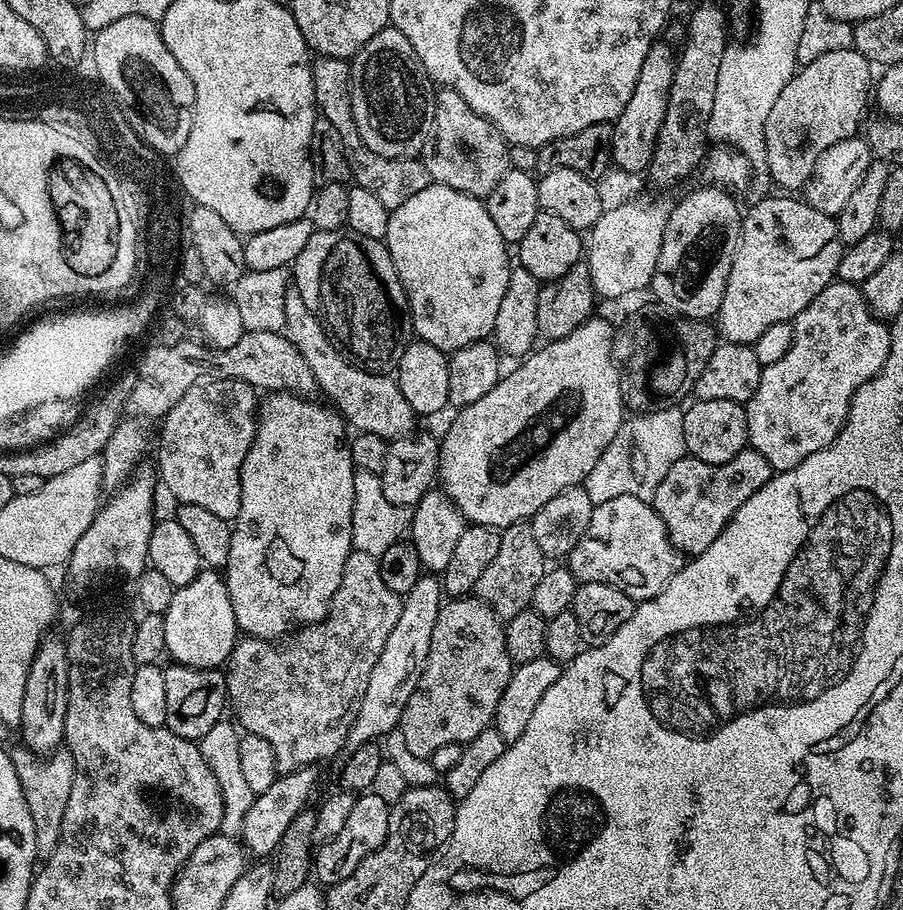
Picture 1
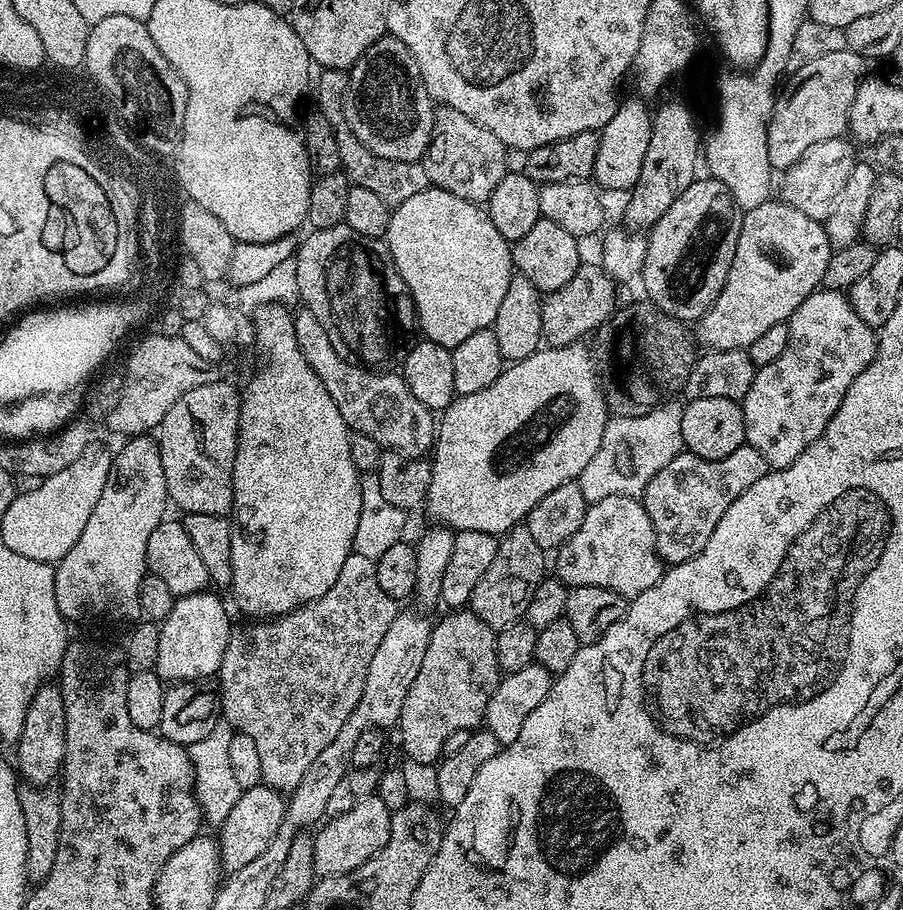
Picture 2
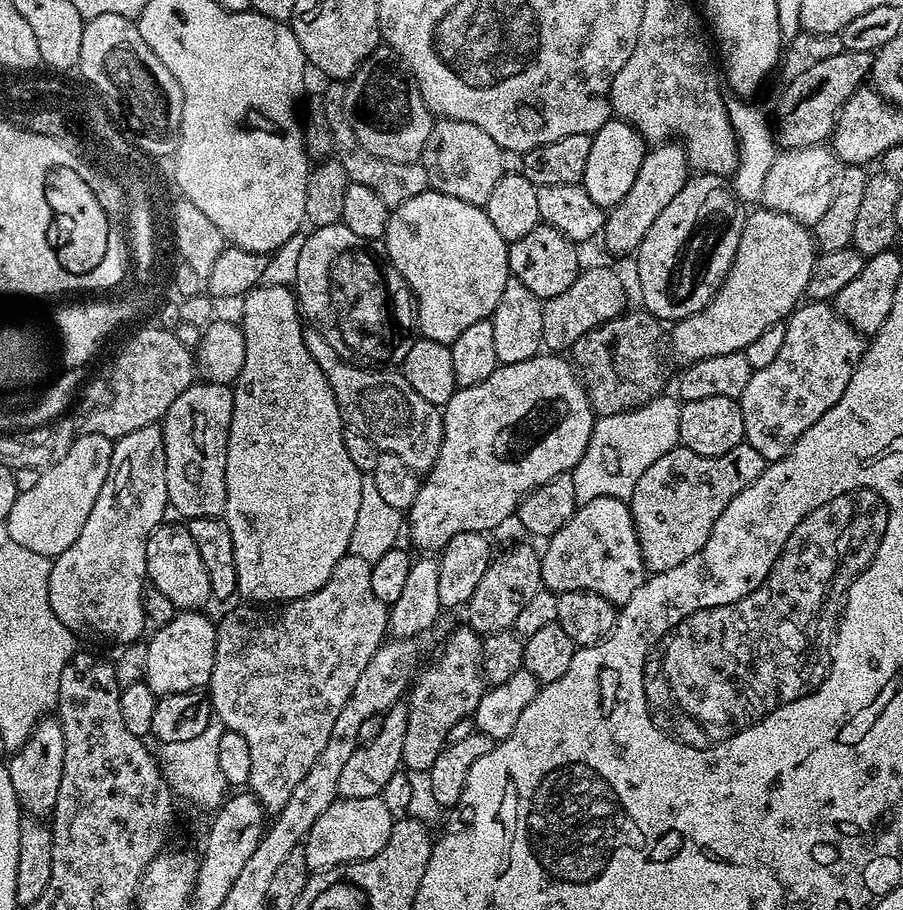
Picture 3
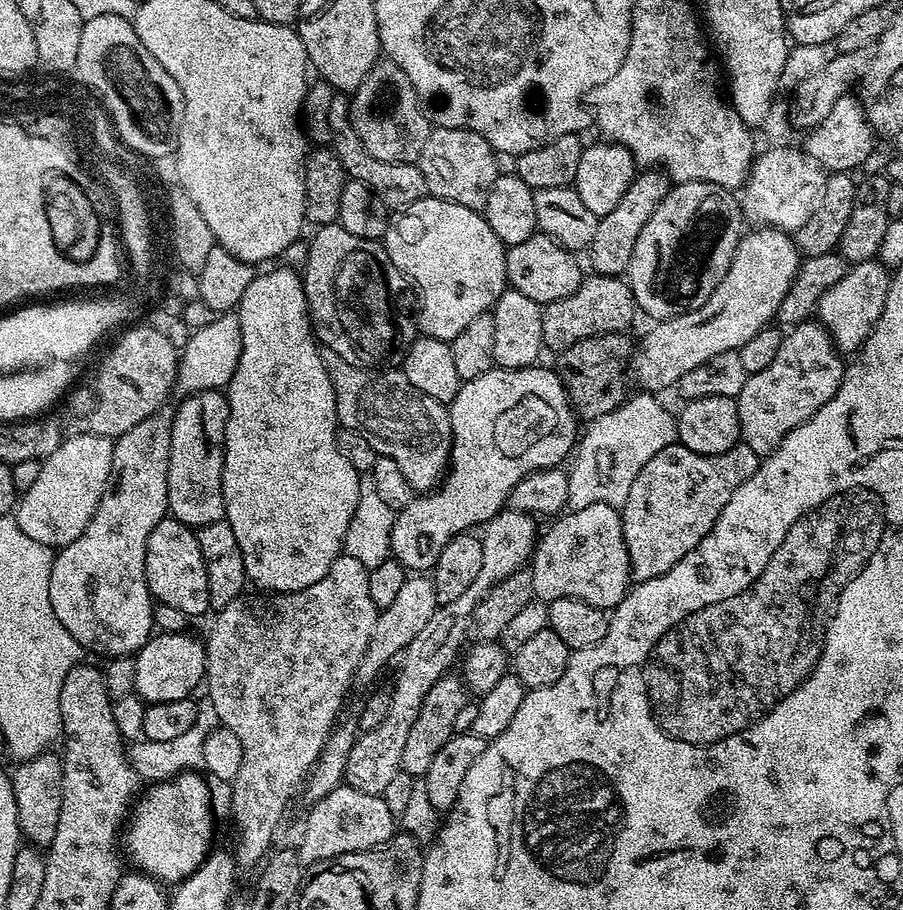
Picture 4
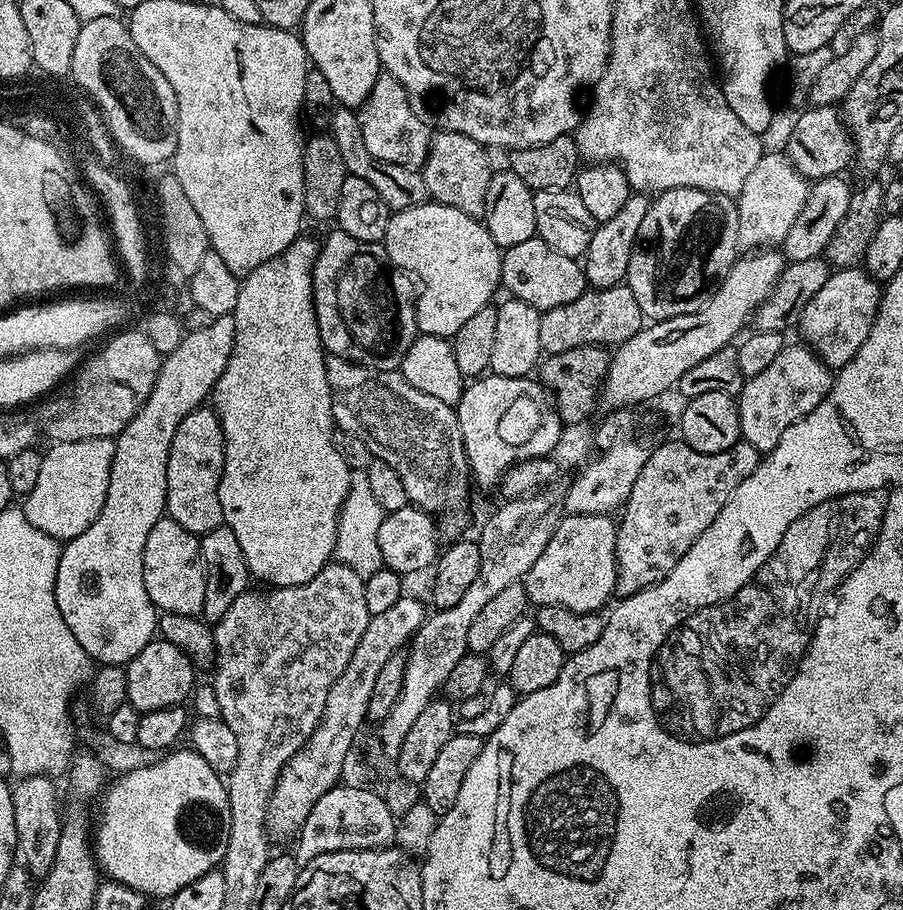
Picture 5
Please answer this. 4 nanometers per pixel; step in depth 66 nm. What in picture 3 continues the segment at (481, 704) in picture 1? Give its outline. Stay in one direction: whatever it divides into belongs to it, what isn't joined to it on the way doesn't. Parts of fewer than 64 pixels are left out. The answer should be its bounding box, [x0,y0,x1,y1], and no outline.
[402,626,486,772]

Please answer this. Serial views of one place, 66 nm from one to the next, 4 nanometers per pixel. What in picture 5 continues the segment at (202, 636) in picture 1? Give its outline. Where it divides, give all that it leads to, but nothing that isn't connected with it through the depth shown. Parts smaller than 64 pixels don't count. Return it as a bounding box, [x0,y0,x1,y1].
[125,638,198,714]

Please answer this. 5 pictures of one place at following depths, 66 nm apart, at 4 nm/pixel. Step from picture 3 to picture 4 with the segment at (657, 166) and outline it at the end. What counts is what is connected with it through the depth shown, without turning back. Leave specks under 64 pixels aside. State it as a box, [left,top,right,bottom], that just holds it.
[590,170,670,277]

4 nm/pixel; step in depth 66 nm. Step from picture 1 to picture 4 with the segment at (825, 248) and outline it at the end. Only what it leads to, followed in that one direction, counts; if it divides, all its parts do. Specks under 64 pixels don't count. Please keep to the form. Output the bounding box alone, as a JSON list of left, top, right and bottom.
[630,226,802,394]

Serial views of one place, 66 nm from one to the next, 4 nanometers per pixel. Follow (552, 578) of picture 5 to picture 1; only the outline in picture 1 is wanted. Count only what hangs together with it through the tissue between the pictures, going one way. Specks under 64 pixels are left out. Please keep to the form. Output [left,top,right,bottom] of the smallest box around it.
[566,496,685,602]

